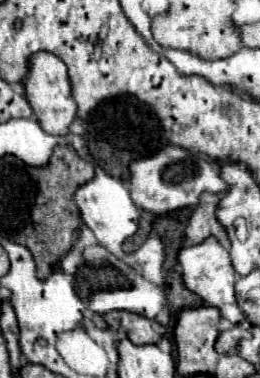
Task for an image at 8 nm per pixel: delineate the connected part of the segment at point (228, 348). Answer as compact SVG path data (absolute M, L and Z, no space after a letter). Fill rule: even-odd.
M225 330L219 334L219 340L215 344L215 350L219 354L233 354L237 350L237 330Z

